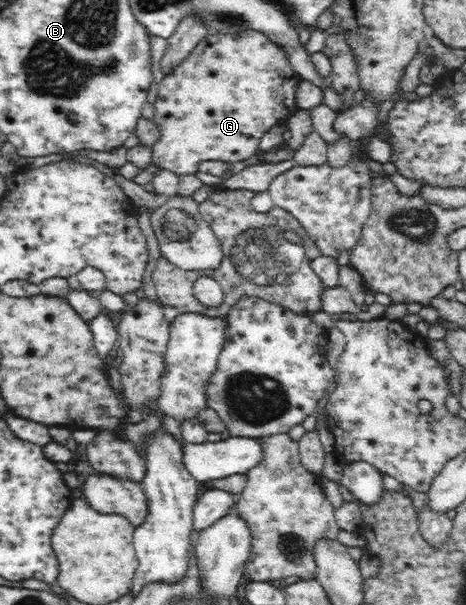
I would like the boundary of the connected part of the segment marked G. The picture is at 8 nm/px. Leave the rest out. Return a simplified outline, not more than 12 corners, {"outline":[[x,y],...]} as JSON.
{"outline":[[210,32],[152,98],[152,164],[252,158],[302,79],[263,32]]}

